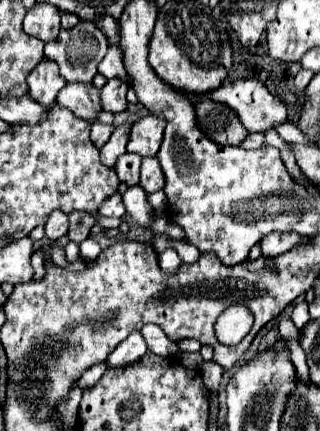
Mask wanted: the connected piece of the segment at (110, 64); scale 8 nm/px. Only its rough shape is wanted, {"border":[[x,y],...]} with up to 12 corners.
{"border":[[110,45],[98,65],[98,73],[106,79],[120,77],[128,81],[122,53]]}

